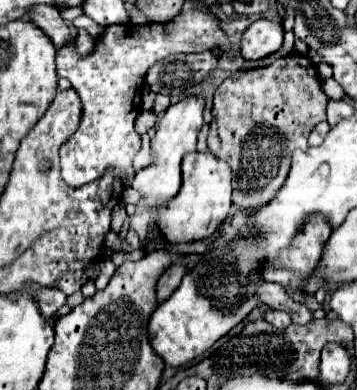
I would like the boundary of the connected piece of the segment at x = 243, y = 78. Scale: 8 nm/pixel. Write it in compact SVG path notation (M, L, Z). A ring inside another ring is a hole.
M296 55L296 61L274 63L264 69L248 73L236 73L226 79L214 95L212 125L208 131L208 149L218 159L226 161L234 175L234 211L256 211L276 197L276 191L284 185L290 171L290 157L294 149L308 149L308 135L320 123L326 121L328 97L322 91L320 79L312 61L304 55Z

